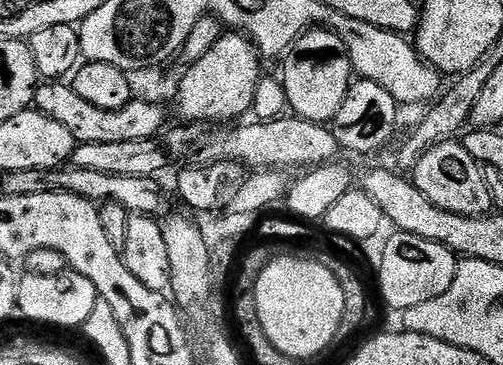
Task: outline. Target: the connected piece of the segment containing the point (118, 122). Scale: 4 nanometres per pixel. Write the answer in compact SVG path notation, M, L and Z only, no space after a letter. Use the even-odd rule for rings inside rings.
M69 83L38 84L35 107L51 119L63 123L63 127L71 131L78 143L131 143L134 139L148 141L162 132L161 124L165 121L162 106L155 102L132 99L121 109L104 110L77 95Z

